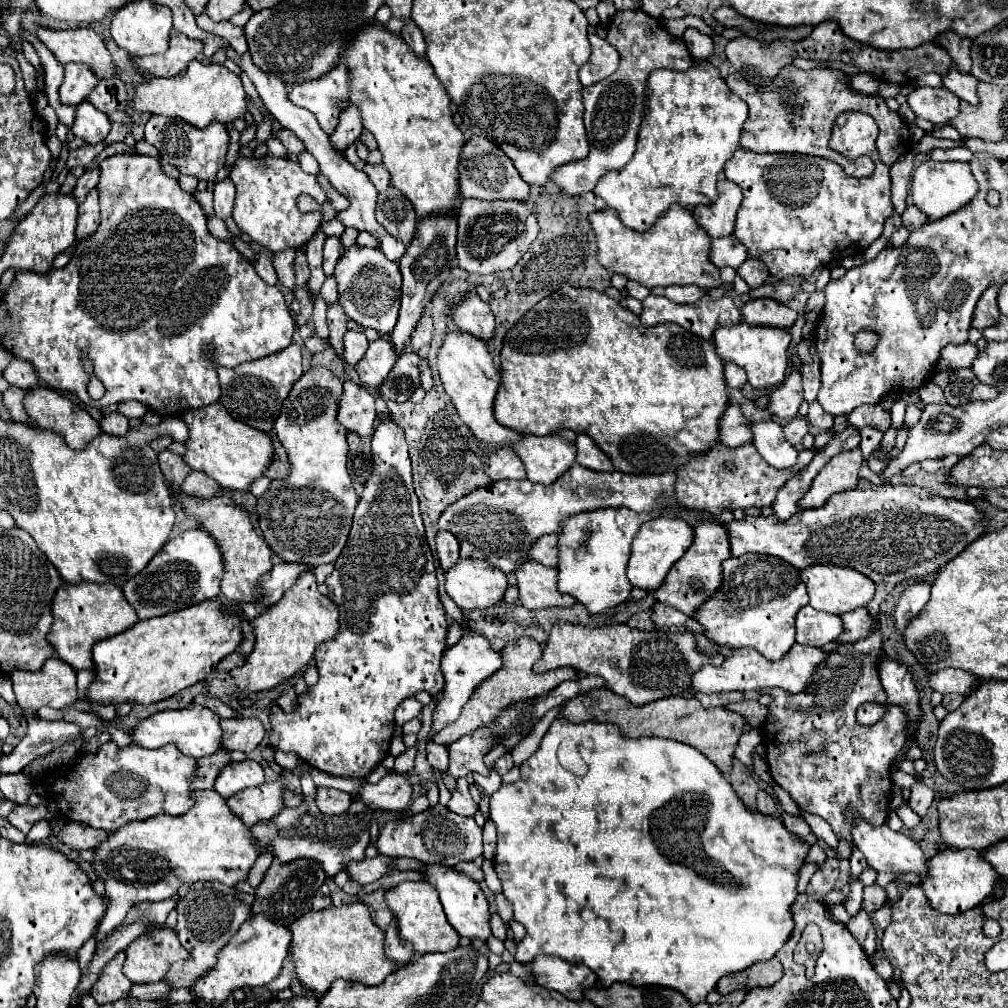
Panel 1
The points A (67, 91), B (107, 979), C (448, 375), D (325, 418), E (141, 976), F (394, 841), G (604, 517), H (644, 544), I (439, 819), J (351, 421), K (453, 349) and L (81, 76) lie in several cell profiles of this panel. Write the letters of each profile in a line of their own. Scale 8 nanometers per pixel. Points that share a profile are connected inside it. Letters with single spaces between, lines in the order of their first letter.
A L
B
C K
D
E
F I
G
H
J

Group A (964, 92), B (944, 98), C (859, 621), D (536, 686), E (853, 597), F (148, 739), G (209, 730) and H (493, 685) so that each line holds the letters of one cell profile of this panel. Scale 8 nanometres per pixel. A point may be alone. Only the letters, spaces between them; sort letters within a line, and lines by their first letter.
A
B
C
D H
E
F G

